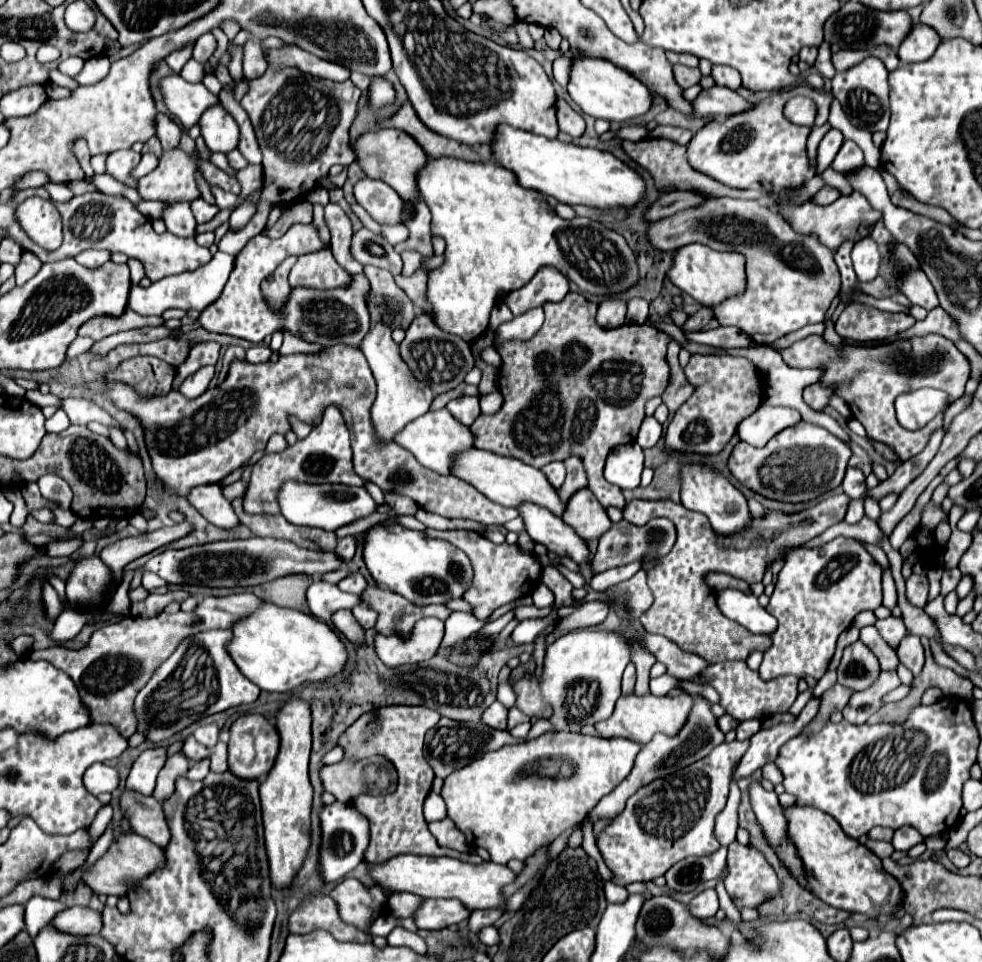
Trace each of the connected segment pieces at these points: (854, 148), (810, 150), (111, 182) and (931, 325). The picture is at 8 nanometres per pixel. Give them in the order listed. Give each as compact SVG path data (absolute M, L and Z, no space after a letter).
M845 139L831 165L839 173L847 173L847 169L857 169L859 165L863 165L863 151L857 143L849 143L849 139Z
M825 123L825 125L821 125L821 127L813 127L813 131L811 131L811 135L809 135L809 139L807 139L807 155L809 155L809 175L815 175L815 153L817 153L817 147L819 147L819 143L821 143L821 139L823 139L823 135L829 131L829 123Z
M97 175L97 177L91 179L91 183L93 183L97 189L105 191L105 193L121 193L121 183L115 181L115 179L109 177L109 175Z
M935 307L927 313L927 317L923 321L917 321L915 327L911 327L902 333L899 333L896 339L911 339L920 337L929 333L943 333L945 337L951 337L955 341L963 341L961 331L959 331L959 323L941 307Z

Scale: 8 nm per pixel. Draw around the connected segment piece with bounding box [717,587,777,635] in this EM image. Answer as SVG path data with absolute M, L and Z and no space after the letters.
M721 589L717 591L717 605L721 609L721 613L733 621L737 621L739 625L743 625L745 629L749 629L751 633L759 635L759 633L773 633L775 631L775 617L771 613L767 613L755 595L745 595L739 589Z

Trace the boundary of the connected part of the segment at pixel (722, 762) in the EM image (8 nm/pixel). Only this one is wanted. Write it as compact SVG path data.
M749 741L721 743L687 769L639 789L639 793L627 801L623 813L615 817L597 839L607 867L615 873L613 881L619 885L653 881L665 875L681 857L707 855L719 849L713 835L713 821L727 803L733 769L747 749Z

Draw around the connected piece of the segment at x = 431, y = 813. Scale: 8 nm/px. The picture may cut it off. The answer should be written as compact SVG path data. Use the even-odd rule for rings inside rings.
M429 793L423 805L423 814L428 823L447 817L447 807L440 794Z

